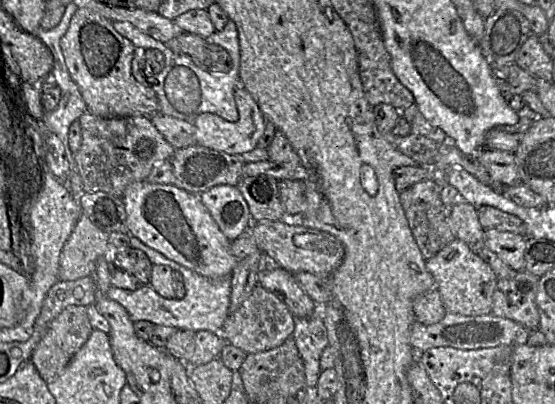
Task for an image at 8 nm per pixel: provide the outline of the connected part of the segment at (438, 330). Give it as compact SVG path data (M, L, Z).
M447 311L444 318L435 324L426 325L416 320L410 329L410 344L417 353L419 360L421 353L433 347L454 347L463 350L489 348L498 345L515 347L525 344L530 333L531 330L522 324L496 316L493 313L467 316Z

